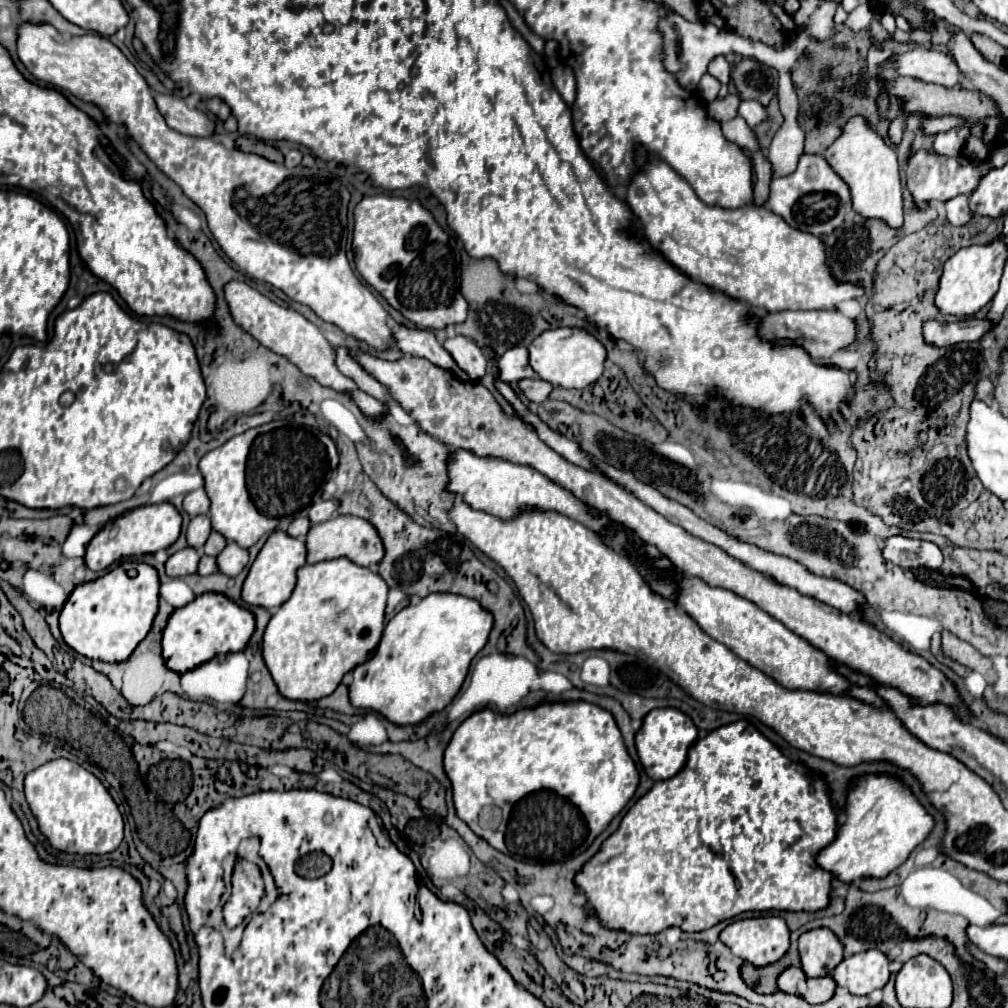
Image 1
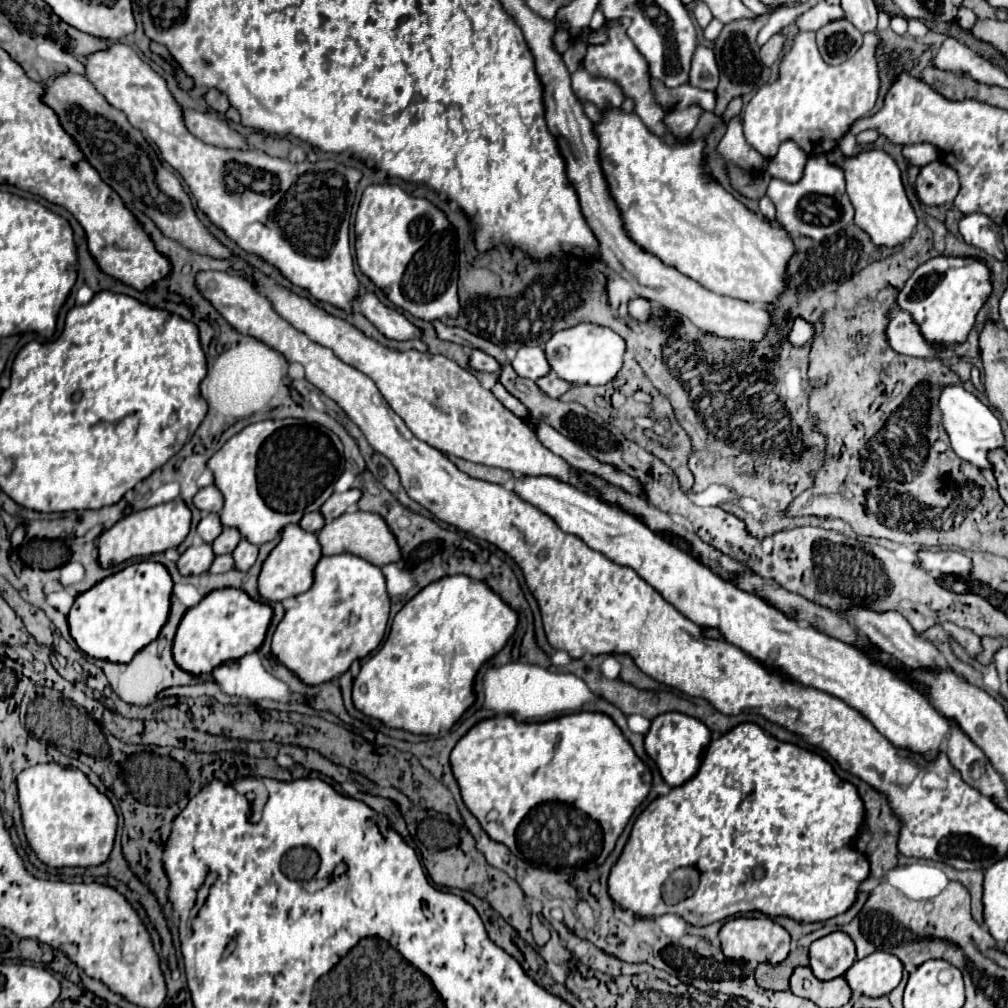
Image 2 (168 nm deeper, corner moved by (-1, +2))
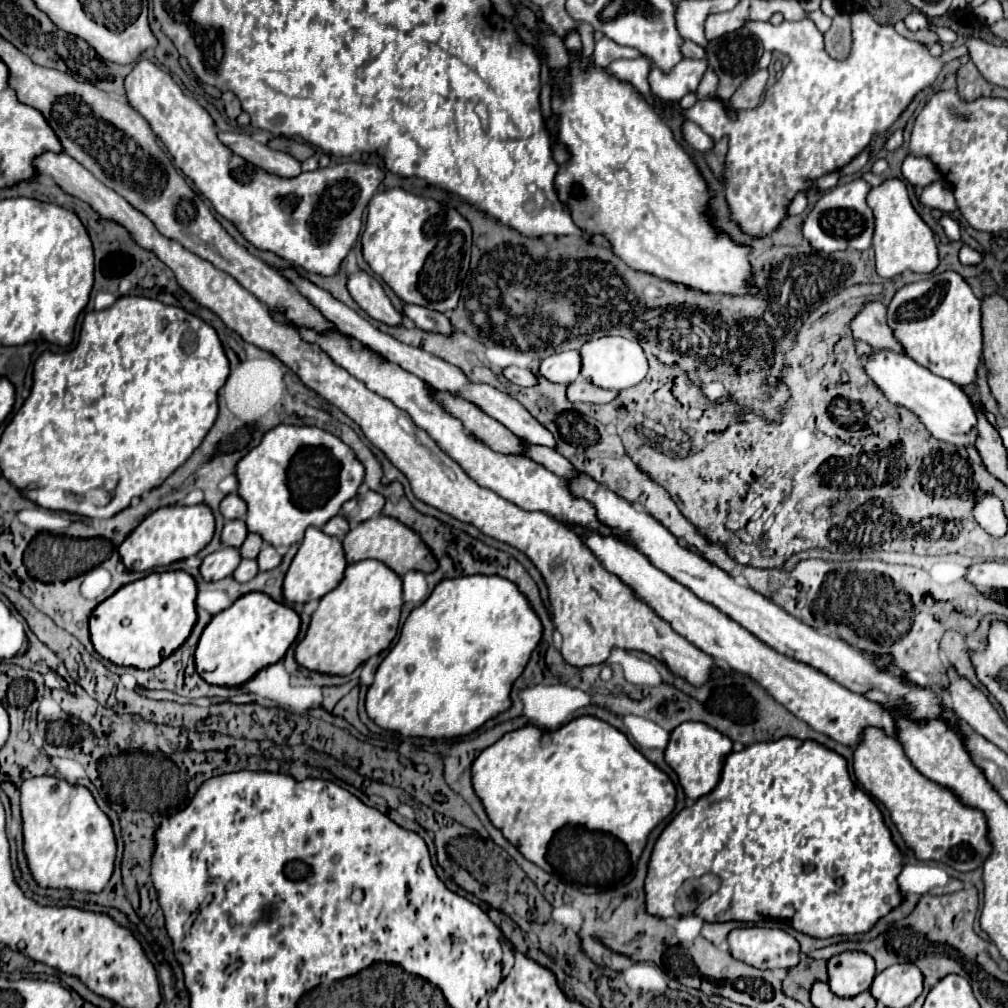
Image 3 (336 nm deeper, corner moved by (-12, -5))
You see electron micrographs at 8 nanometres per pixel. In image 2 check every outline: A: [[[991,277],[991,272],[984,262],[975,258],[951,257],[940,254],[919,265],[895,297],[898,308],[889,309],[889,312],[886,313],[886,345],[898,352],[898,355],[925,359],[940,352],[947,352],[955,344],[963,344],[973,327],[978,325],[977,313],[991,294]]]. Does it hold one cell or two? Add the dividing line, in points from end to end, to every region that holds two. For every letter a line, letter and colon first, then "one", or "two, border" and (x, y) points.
A: two, border (897, 308), (900, 308), (909, 315), (920, 335), (938, 352)

